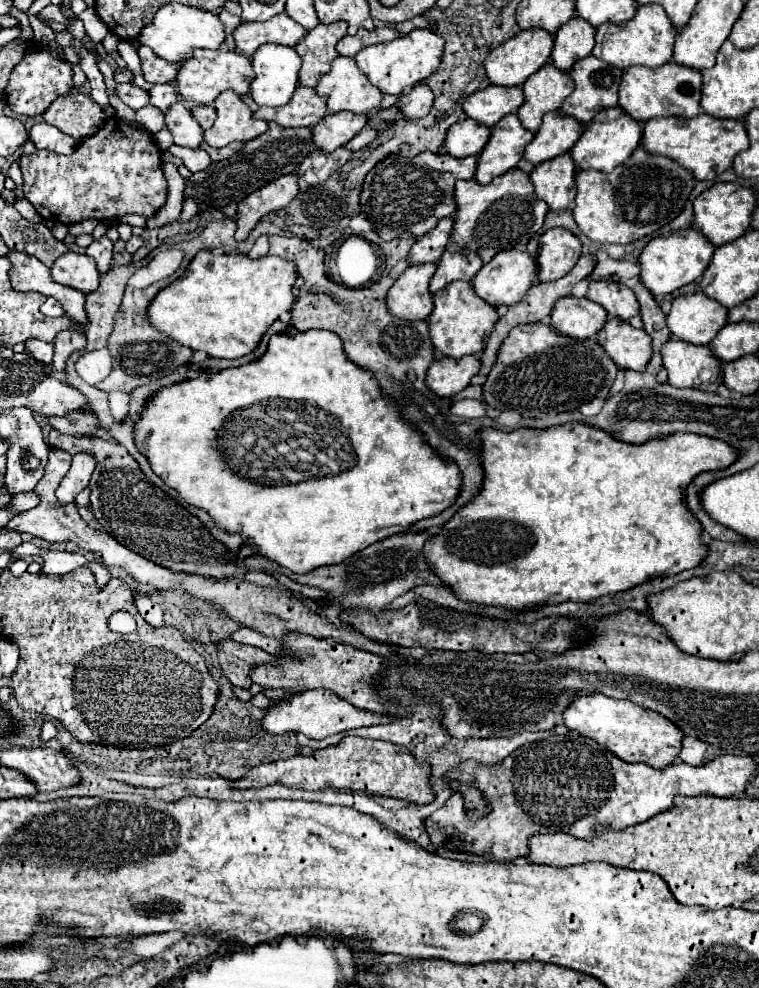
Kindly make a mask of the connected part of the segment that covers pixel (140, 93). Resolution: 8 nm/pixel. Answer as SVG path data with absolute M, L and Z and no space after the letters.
M118 84L116 86L116 92L118 92L120 100L126 106L134 108L134 110L140 110L146 104L150 104L150 92L148 90L142 90L142 88L134 86L134 84Z

